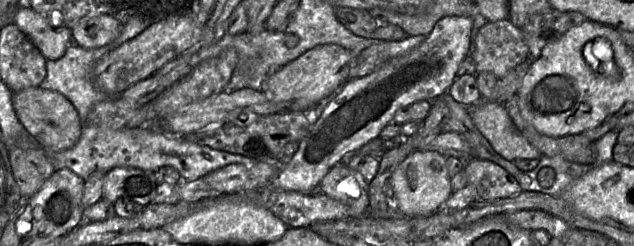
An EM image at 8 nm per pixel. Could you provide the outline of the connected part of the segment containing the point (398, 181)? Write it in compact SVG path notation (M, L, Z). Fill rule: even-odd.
M415 150L396 166L389 179L394 191L393 206L400 215L427 216L439 211L452 194L446 158L436 151Z

